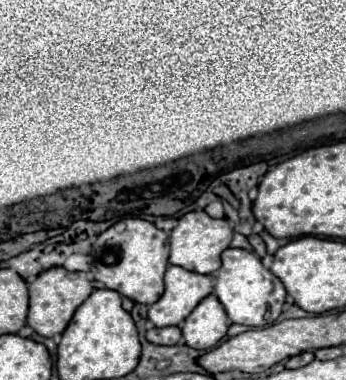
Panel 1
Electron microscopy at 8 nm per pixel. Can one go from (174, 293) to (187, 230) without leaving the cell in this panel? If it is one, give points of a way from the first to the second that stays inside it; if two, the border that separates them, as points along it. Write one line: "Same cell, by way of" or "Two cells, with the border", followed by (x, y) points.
Two cells, with the border (170, 264), (178, 265), (179, 267), (183, 267), (183, 269), (187, 269), (187, 271), (194, 271), (195, 273), (200, 273), (201, 275), (213, 276)

